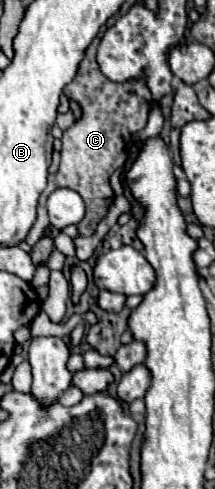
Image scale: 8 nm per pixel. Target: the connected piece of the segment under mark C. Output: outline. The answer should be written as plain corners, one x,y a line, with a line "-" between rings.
95,39
87,51
83,61
79,63
77,77
65,85
63,93
67,99
75,99
81,109
83,117
75,121
69,129
63,131
63,149
61,149
61,165
59,171
49,175
47,189
41,193
41,203
47,201
49,193
57,187
67,187
77,191
87,205
87,215
79,223
81,235
93,235
99,221
105,219
111,203
113,203
113,189
109,183
109,177
125,165
127,161
127,145
133,133
141,131
147,123
147,115
151,109
151,93
143,83
113,83
103,77
99,71
99,65
95,61
95,45
99,39

